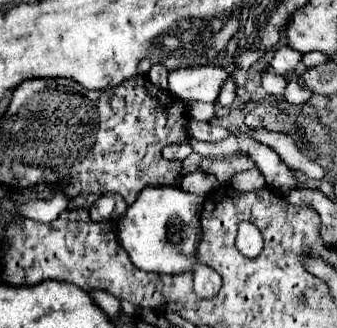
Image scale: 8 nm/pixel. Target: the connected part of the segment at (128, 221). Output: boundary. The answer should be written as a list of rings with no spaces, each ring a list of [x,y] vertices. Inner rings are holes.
[[[146,187],[134,205],[126,209],[124,217],[118,219],[118,241],[138,269],[171,275],[192,271],[196,293],[200,297],[214,297],[222,285],[220,275],[196,261],[202,201],[202,197],[176,187]]]

